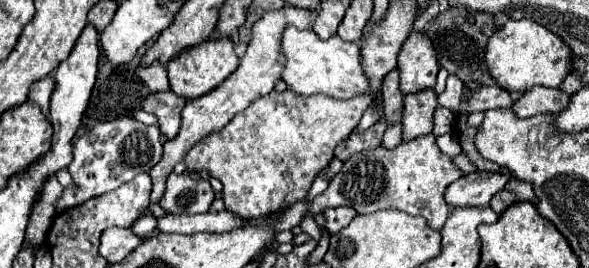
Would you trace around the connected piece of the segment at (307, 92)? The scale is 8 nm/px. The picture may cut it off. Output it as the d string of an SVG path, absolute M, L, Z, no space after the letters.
M286 27L282 35L280 53L286 57L282 81L296 95L310 97L316 93L324 93L336 99L350 99L352 95L368 91L368 81L362 73L358 43L342 41L338 35L322 41L312 29L298 31L296 27Z

